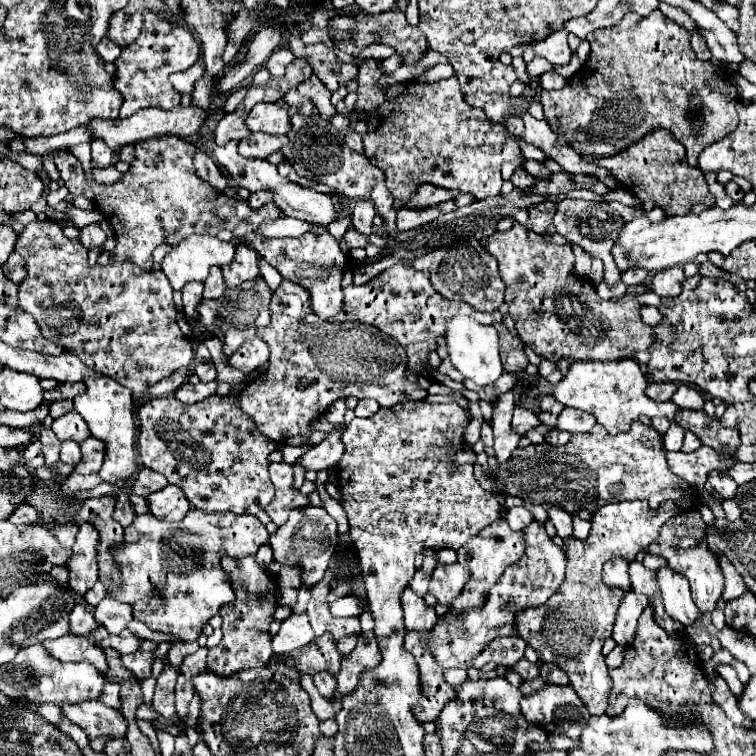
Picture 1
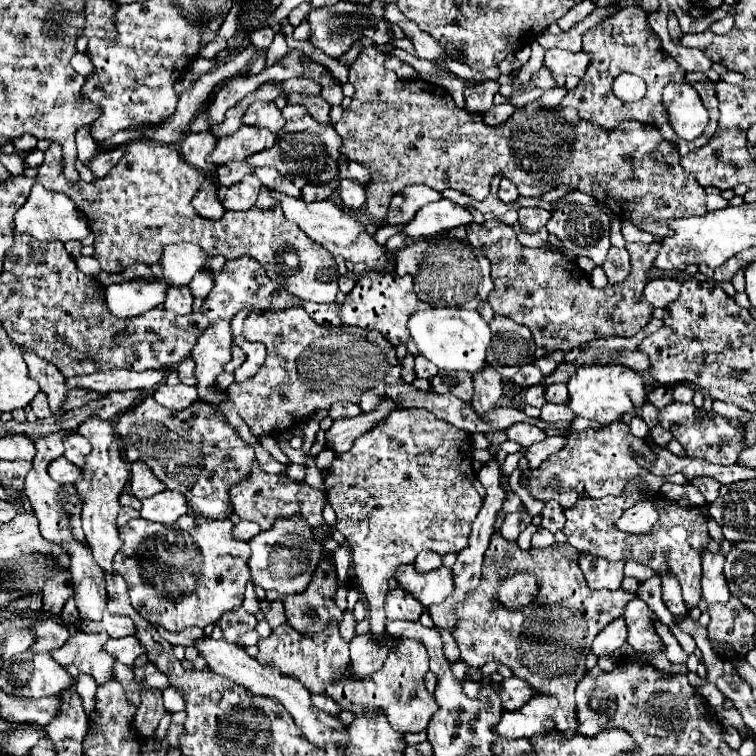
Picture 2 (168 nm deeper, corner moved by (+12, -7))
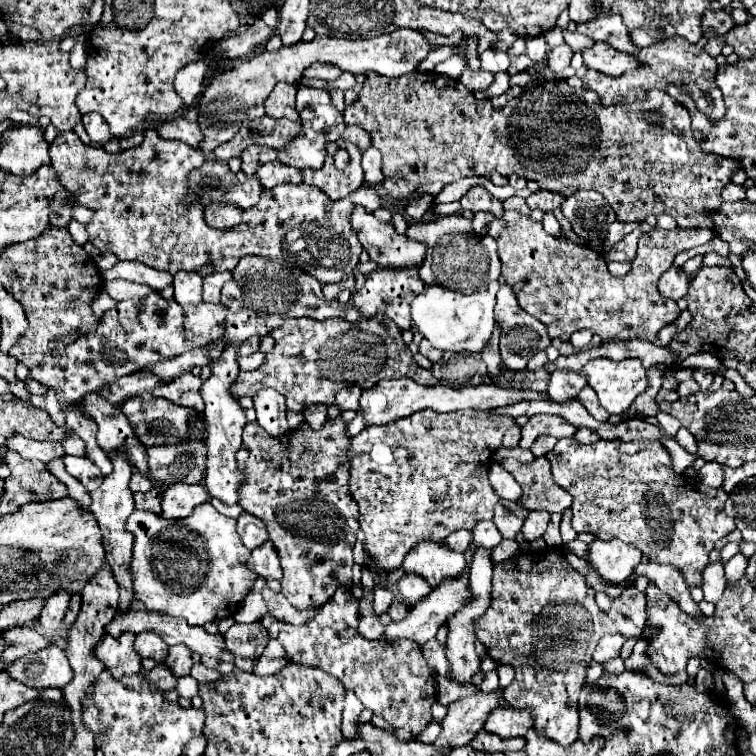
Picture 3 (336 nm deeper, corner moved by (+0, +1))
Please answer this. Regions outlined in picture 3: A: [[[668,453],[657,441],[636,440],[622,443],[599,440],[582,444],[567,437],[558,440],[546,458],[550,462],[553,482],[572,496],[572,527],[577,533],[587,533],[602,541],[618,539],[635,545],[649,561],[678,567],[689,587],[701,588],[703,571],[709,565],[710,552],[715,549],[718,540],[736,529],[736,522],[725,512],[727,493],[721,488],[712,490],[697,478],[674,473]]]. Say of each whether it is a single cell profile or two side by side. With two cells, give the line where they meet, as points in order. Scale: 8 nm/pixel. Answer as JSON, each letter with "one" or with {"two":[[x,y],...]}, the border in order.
{"A":"one"}

